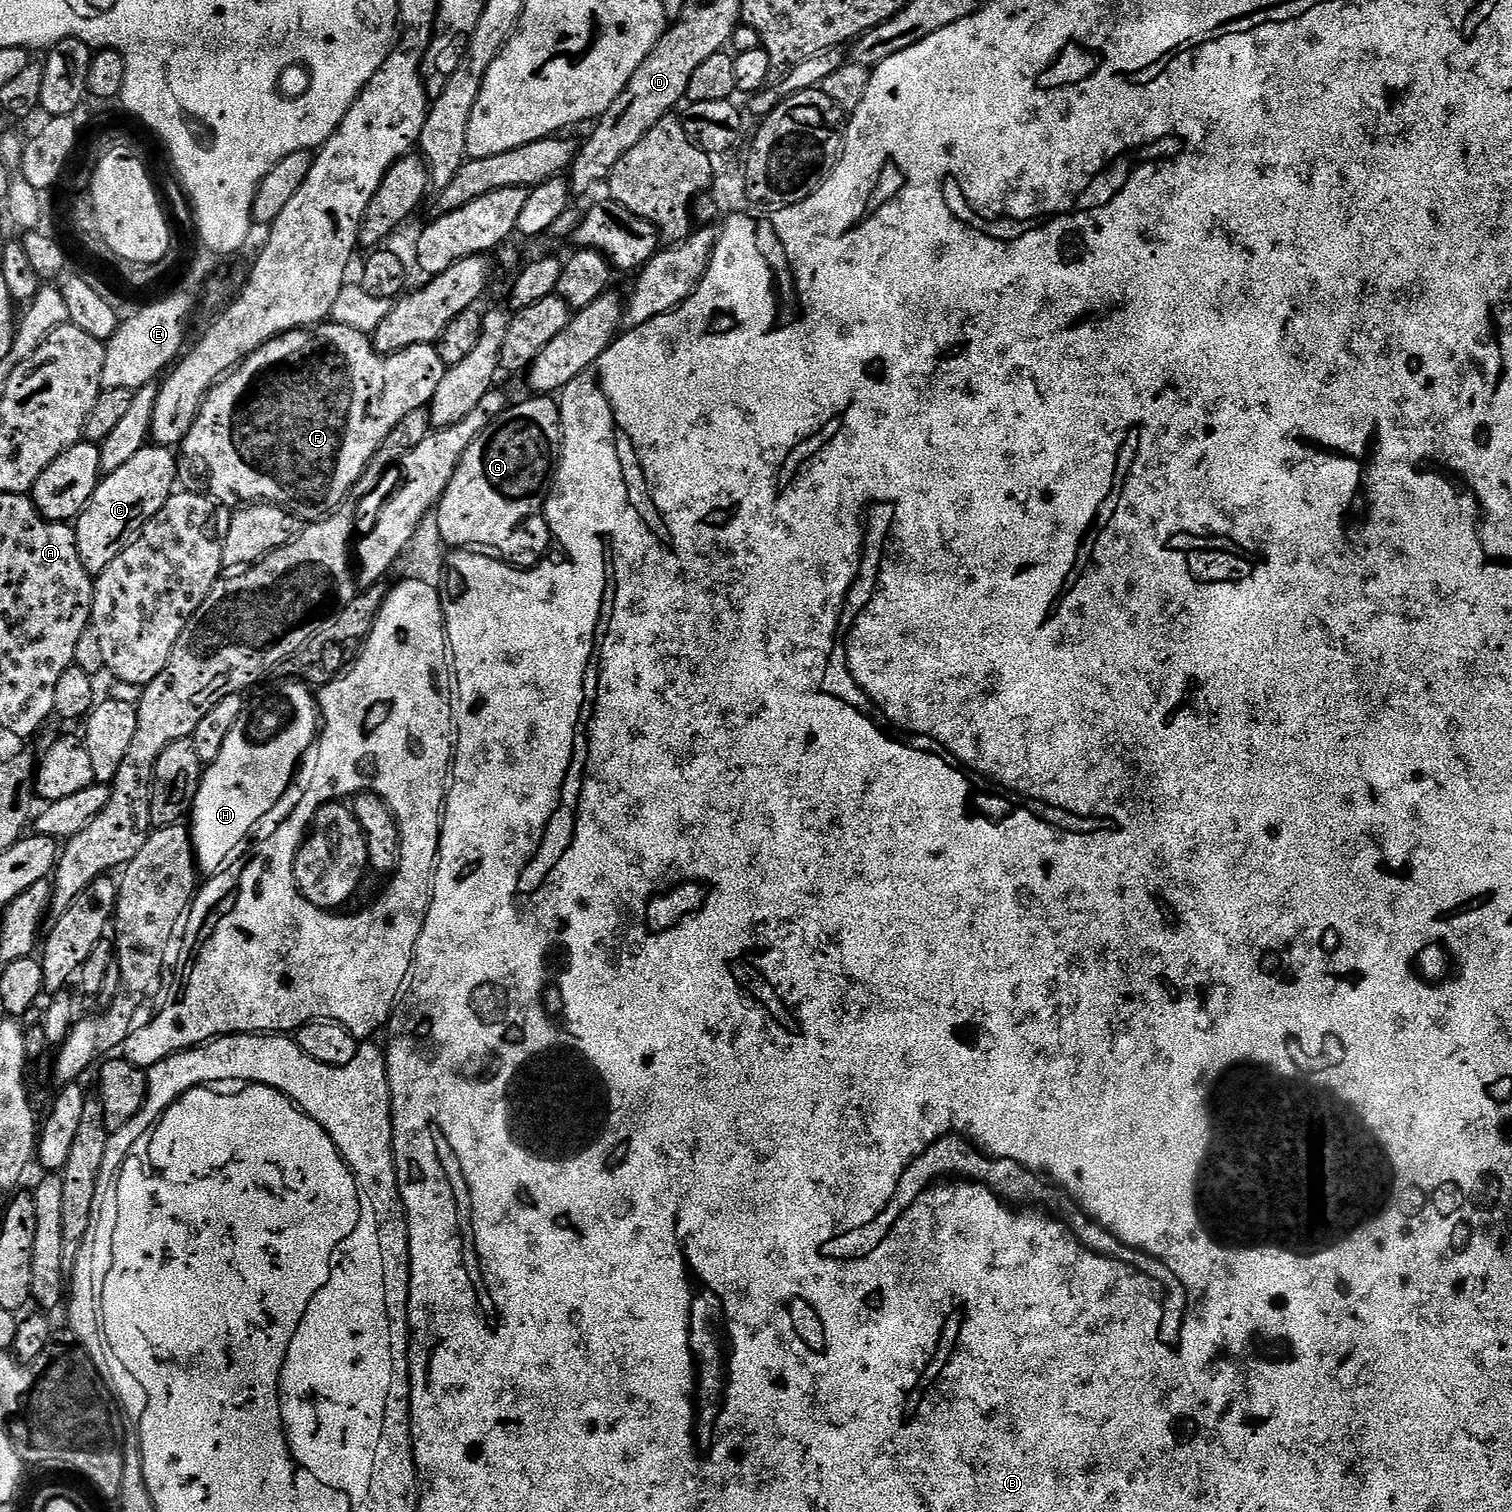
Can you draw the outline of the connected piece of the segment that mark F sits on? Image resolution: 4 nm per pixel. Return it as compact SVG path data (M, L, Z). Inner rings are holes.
M335 322L313 324L307 328L295 328L275 336L270 342L266 342L254 354L250 354L240 367L229 372L224 379L219 380L208 392L208 397L202 402L202 406L196 415L194 426L190 426L190 434L186 434L182 445L182 468L188 471L188 476L193 480L199 491L221 501L233 502L275 502L286 506L288 511L311 522L319 520L335 512L341 504L351 497L352 488L362 478L370 458L386 442L390 430L410 414L410 410L428 408L434 398L434 390L438 390L438 382L442 382L445 365L438 354L438 350L431 344L412 344L409 348L401 348L399 352L381 354L376 351L371 339L358 329Z

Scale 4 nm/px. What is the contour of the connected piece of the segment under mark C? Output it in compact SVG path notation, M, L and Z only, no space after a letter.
M145 446L134 454L134 458L130 458L130 462L126 462L126 466L107 473L101 479L90 502L74 521L78 558L82 558L82 566L86 566L92 577L106 570L106 566L110 566L110 562L114 562L114 558L126 550L126 546L140 537L146 522L150 522L150 518L154 518L154 514L166 506L178 488L176 468L178 472L178 456L173 449Z

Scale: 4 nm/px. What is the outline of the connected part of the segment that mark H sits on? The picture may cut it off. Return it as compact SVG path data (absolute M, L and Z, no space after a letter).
M300 712L300 716L292 716L288 732L284 732L284 736L276 740L276 744L268 744L268 748L252 748L247 727L238 726L230 730L226 743L222 745L222 754L218 754L215 762L205 767L204 776L200 779L200 789L190 813L192 849L196 851L196 867L201 873L215 874L233 859L232 854L240 844L243 845L247 841L252 824L259 820L268 808L271 808L272 802L283 791L296 756L304 751L309 737L316 734L317 732L312 728L312 716L308 716L308 712Z

